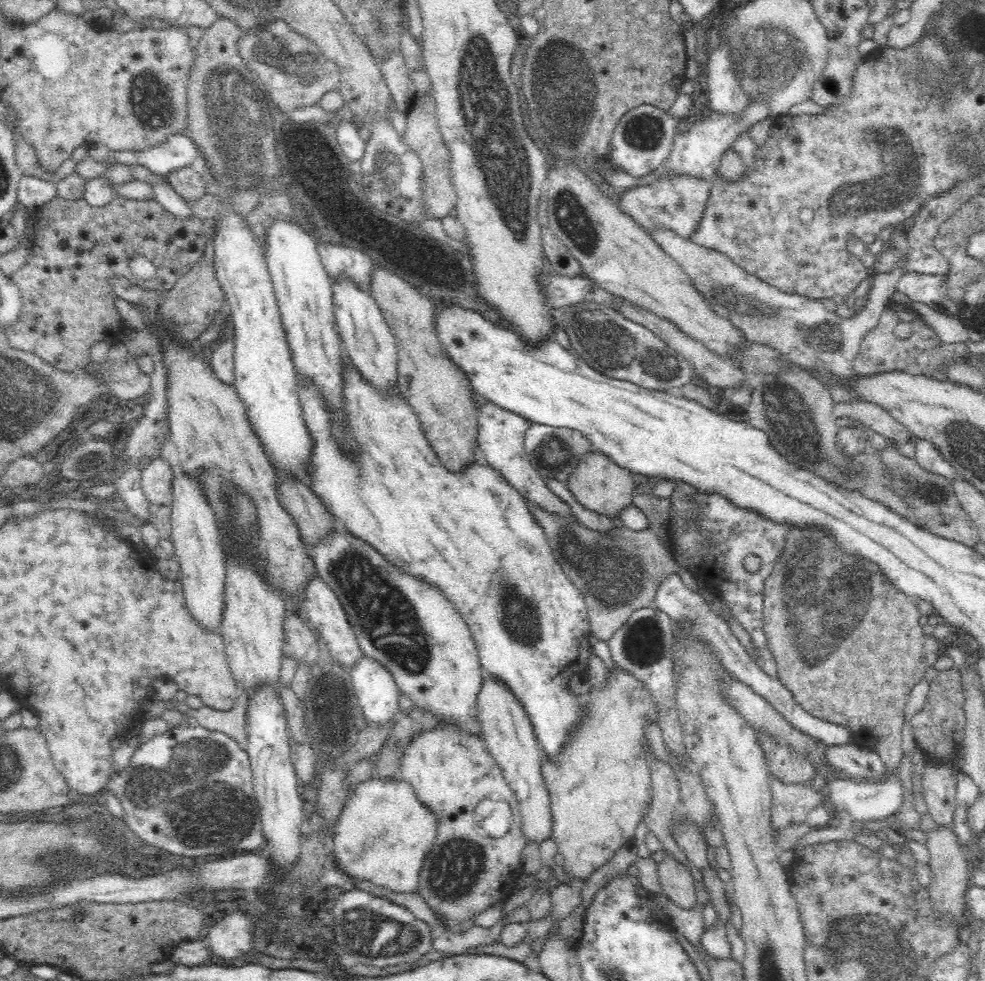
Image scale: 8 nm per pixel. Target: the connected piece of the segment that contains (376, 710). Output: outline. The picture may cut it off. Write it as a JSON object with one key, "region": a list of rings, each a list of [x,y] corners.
{"region":[[[363,655],[348,674],[368,725],[388,726],[401,715],[398,707],[401,692],[385,666]]]}

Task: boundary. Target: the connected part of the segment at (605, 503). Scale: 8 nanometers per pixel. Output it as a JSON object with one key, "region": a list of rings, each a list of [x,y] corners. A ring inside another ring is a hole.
{"region":[[[590,450],[580,460],[578,468],[568,476],[567,488],[584,508],[604,516],[614,517],[618,516],[624,508],[633,504],[634,482],[632,482],[632,474],[628,469],[618,466],[602,451]]]}

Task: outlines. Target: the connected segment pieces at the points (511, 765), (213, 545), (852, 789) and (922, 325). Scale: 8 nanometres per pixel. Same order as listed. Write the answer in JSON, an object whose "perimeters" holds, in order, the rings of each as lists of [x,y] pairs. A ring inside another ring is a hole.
{"perimeters":[[[[495,678],[483,679],[476,704],[485,745],[518,801],[522,833],[527,842],[534,842],[540,846],[544,840],[551,838],[554,818],[551,814],[550,795],[542,777],[543,753],[534,734],[533,724],[514,693],[506,684]]],[[[173,474],[171,498],[172,525],[171,541],[179,562],[179,579],[183,586],[185,605],[202,629],[219,632],[224,606],[224,580],[226,580],[226,562],[223,553],[214,511],[206,500],[202,487],[184,474]]],[[[902,772],[887,773],[882,780],[834,779],[825,780],[823,792],[825,798],[834,806],[836,814],[845,810],[852,821],[871,822],[886,820],[894,814],[902,804]]],[[[886,305],[880,315],[878,324],[871,328],[864,336],[858,355],[855,359],[854,369],[860,377],[870,377],[879,373],[891,371],[903,371],[910,373],[917,369],[917,358],[920,354],[941,345],[941,339],[934,332],[934,328],[915,313],[912,307],[894,307]],[[898,322],[910,322],[912,324],[912,334],[908,340],[898,342],[894,338],[894,327]]]]}

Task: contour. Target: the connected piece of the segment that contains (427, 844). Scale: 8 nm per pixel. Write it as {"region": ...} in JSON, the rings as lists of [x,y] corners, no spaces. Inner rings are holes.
{"region":[[[399,777],[393,778],[368,778],[364,782],[360,782],[345,800],[345,805],[342,807],[342,812],[336,823],[336,830],[334,833],[334,852],[331,852],[332,858],[334,858],[334,863],[336,867],[339,868],[344,874],[347,874],[354,883],[368,883],[368,885],[374,885],[378,889],[387,889],[394,893],[414,893],[417,891],[419,884],[419,874],[423,863],[428,856],[428,850],[434,846],[434,840],[436,840],[436,832],[438,832],[438,817],[428,810],[421,802],[418,800],[414,789],[407,783],[401,780]]]}

